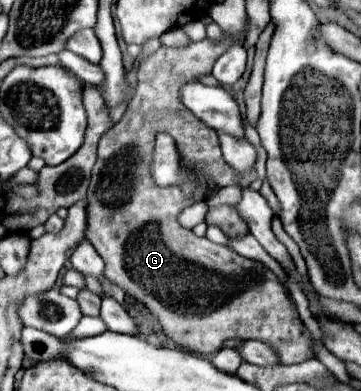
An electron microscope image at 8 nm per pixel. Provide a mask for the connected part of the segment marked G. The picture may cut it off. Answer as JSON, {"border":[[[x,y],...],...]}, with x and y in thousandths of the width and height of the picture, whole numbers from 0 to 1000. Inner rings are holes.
{"border":[[[687,66],[659,87],[615,82],[609,102],[565,97],[554,107],[526,107],[510,123],[460,123],[449,118],[432,138],[393,153],[382,169],[382,220],[371,230],[371,246],[338,297],[332,312],[321,312],[305,332],[294,332],[271,363],[271,409],[255,435],[244,496],[238,496],[238,609],[266,634],[266,645],[283,655],[294,685],[288,706],[327,726],[343,747],[366,752],[388,772],[399,772],[421,803],[438,808],[449,844],[510,895],[532,905],[593,905],[615,890],[615,875],[632,864],[654,870],[720,870],[742,880],[776,931],[825,931],[853,916],[870,916],[859,895],[859,849],[842,844],[831,813],[820,808],[820,793],[792,757],[781,726],[770,711],[720,670],[687,665],[665,650],[654,650],[643,634],[609,629],[582,619],[576,609],[537,604],[532,588],[515,588],[493,573],[488,552],[499,537],[526,527],[532,517],[560,512],[560,491],[543,486],[532,512],[504,506],[504,486],[471,481],[438,481],[416,445],[410,445],[410,414],[421,404],[421,353],[438,338],[465,338],[476,353],[488,353],[488,368],[499,368],[499,394],[510,404],[510,419],[526,430],[560,430],[560,440],[587,455],[598,476],[632,476],[648,465],[648,435],[620,414],[609,389],[609,363],[598,338],[554,312],[526,281],[510,276],[510,266],[493,251],[493,225],[521,210],[543,205],[548,189],[576,189],[587,179],[593,153],[620,138],[643,113],[670,107],[687,87]]]}

